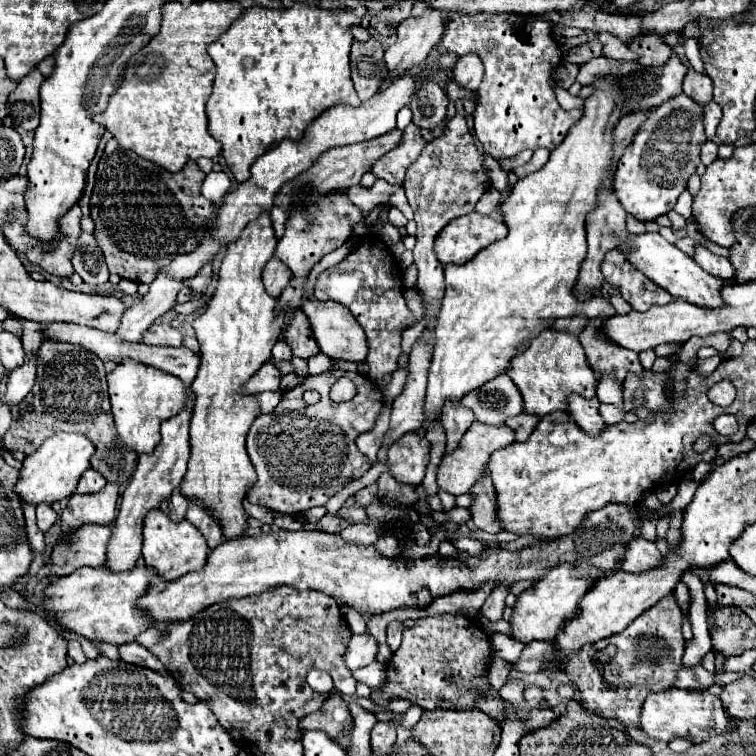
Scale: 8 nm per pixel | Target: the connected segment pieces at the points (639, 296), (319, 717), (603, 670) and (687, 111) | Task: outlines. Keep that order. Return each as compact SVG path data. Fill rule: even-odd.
M611 249L605 255L601 271L609 283L619 287L623 299L629 301L635 311L645 311L645 291L651 291L651 287L659 287L641 271L633 269L633 265L617 249Z
M329 697L325 699L323 707L315 713L309 713L299 721L299 727L309 729L321 729L329 733L343 749L349 747L349 733L351 733L351 713L347 707L347 701L341 697Z
M671 593L663 597L657 605L641 613L621 633L599 639L595 643L587 643L563 661L559 661L561 651L555 647L555 641L533 641L525 647L519 661L511 667L517 671L563 669L571 683L579 689L579 693L583 693L581 705L585 709L615 717L627 727L639 723L639 711L649 691L665 691L673 685L675 671L681 665L683 649L685 639L681 635L681 609ZM553 661L557 663L553 665ZM611 687L615 691L611 691Z
M685 93L649 111L645 123L619 159L613 179L615 193L629 215L639 221L651 221L675 207L677 197L687 187L687 179L697 171L701 145L707 141L703 119L703 107Z

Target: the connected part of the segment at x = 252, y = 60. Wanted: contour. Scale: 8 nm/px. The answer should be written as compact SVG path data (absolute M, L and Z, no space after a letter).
M299 1L289 9L265 9L255 5L245 9L243 15L207 47L217 67L213 93L207 101L209 133L221 141L223 157L239 183L249 179L249 167L259 155L275 147L283 137L299 139L307 125L325 109L337 103L361 105L349 75L349 49L353 43L349 27L355 23L361 23L361 19L351 11L335 13Z

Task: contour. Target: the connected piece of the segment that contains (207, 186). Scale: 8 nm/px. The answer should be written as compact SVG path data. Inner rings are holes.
M211 171L203 183L203 195L213 203L221 203L229 187L231 187L231 179L227 177L227 173Z

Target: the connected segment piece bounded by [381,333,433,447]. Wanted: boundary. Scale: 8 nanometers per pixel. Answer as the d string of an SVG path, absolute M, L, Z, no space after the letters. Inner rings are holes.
M425 333L425 337L413 345L413 351L409 355L407 385L403 393L393 401L391 427L381 439L381 447L389 447L405 433L413 433L423 427L423 421L425 421L423 399L425 399L425 387L427 387L427 369L431 361L431 345L433 345L433 339L429 333Z

